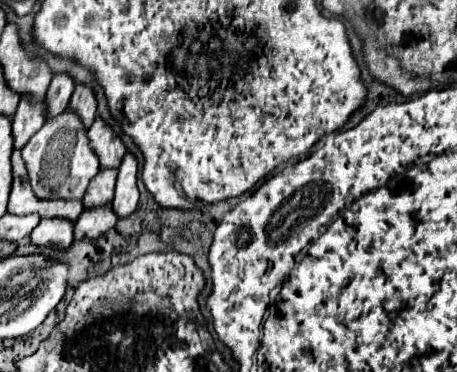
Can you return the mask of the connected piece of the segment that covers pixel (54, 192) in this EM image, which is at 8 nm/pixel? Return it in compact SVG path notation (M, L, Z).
M63 111L55 121L47 121L33 139L23 147L21 159L29 173L29 183L37 199L53 201L73 201L83 199L87 185L99 173L97 155L89 151L87 131L81 127L81 119L73 115L73 111Z

